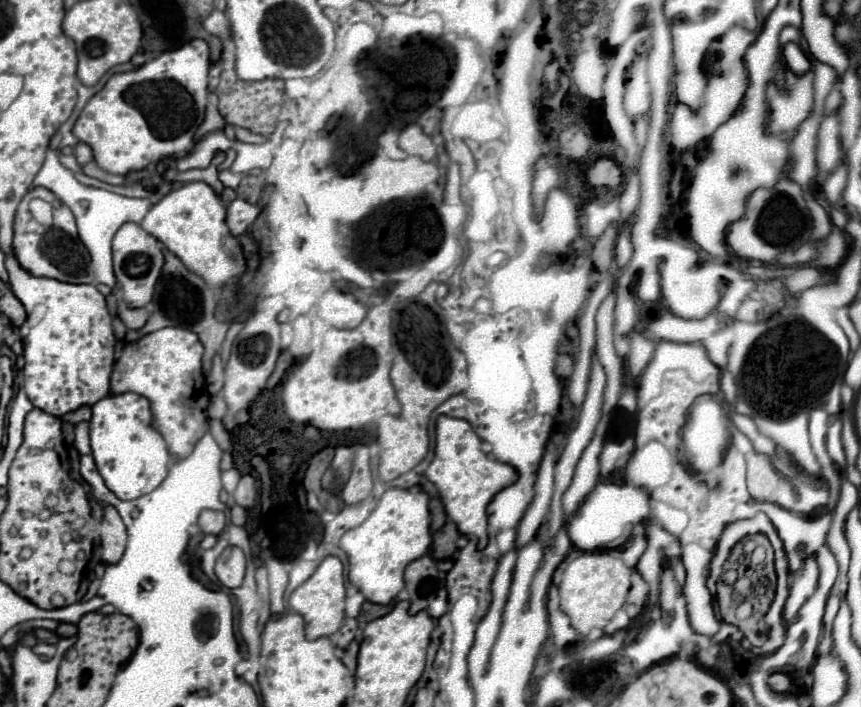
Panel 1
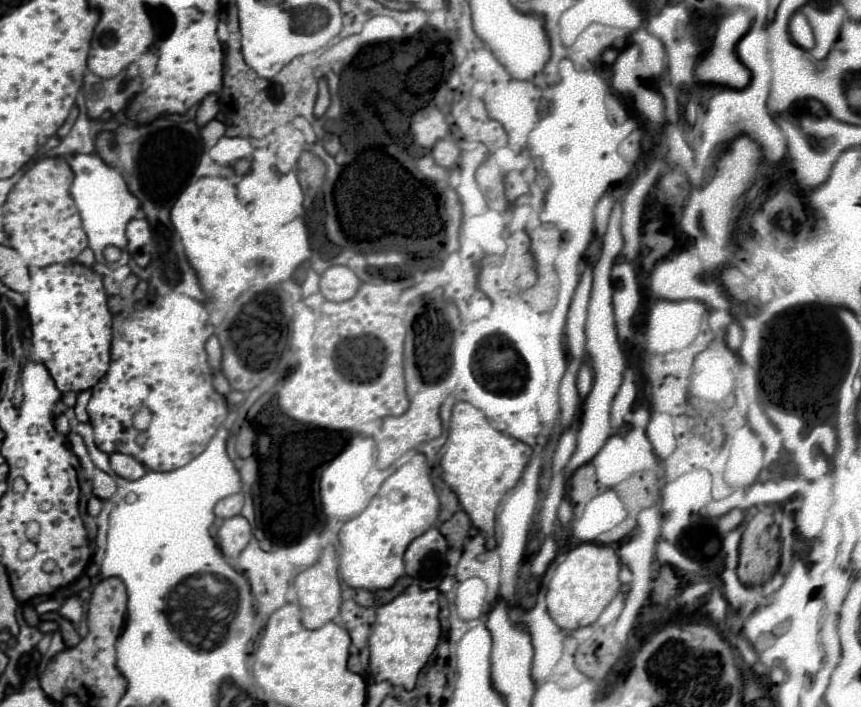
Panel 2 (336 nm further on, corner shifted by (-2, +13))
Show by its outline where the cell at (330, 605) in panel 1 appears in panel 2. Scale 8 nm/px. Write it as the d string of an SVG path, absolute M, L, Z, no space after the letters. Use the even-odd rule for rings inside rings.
M329 545L321 559L301 571L297 577L295 577L295 591L297 591L297 597L299 597L299 605L301 605L301 611L303 611L303 625L305 627L323 627L323 623L329 623L337 617L339 613L339 607L341 607L341 583L339 583L339 567L337 567L337 553L335 553L335 547Z

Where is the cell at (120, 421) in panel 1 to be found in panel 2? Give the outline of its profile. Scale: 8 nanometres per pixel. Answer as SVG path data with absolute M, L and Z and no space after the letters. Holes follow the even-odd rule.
M111 453L109 455L111 461L111 469L123 477L123 479L141 479L147 469L143 463L139 463L137 459L133 459L131 455L123 455L123 453Z

